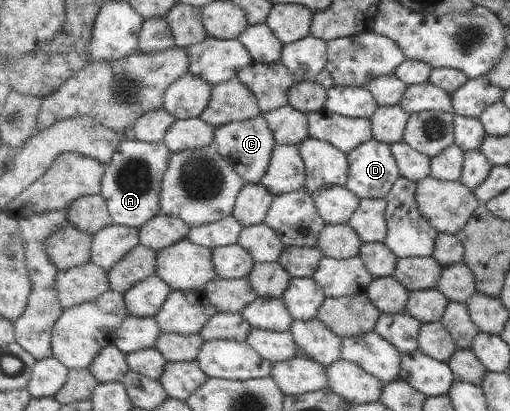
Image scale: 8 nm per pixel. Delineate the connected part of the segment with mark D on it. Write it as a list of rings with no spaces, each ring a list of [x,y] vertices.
[[[373,139],[347,155],[350,164],[348,190],[361,199],[386,199],[401,178],[391,145]]]

